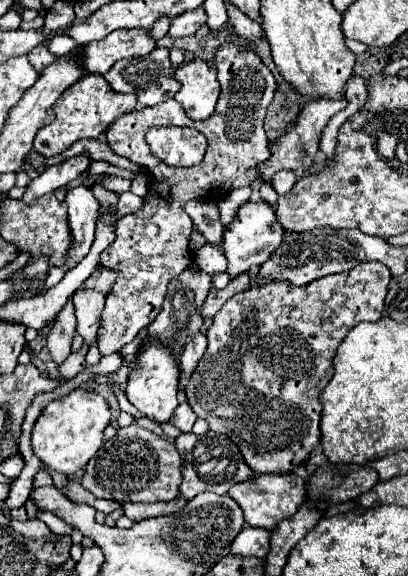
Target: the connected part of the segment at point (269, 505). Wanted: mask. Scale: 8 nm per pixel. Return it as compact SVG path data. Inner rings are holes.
M294 472L280 474L280 476L260 474L254 480L234 484L228 490L228 496L234 496L234 500L240 504L240 508L244 510L244 518L250 526L266 528L272 532L278 526L278 522L292 518L298 512L298 508L304 504L304 500L306 500L306 478L302 478Z

